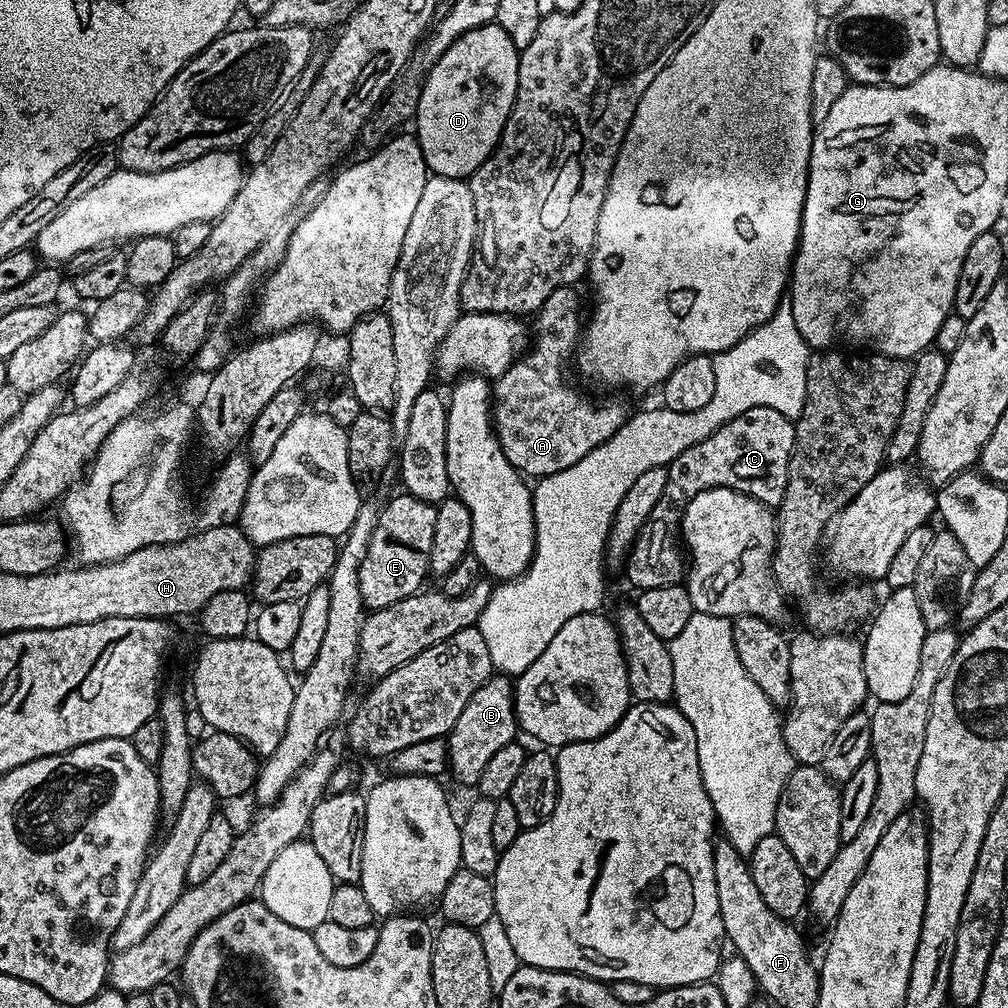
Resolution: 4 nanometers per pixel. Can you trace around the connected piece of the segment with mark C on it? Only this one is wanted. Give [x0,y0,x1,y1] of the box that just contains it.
[626,408,796,592]

